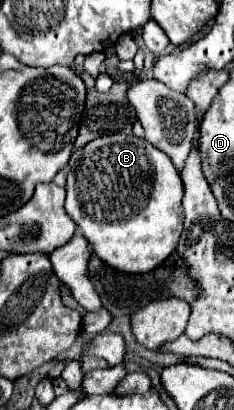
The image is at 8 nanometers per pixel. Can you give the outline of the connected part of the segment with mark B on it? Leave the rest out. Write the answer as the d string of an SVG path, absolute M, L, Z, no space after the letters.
M110 133L92 139L80 149L72 149L68 161L66 211L82 229L84 237L94 247L94 253L114 269L124 273L148 273L156 269L178 245L182 233L182 179L170 157L132 133Z

